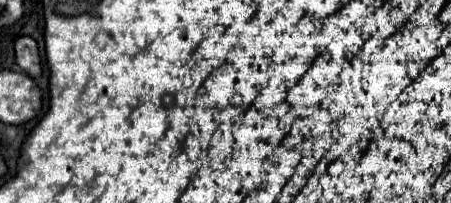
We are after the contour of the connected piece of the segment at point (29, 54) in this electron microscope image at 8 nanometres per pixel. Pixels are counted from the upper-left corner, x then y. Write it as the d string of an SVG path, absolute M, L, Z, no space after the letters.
M18 37L16 39L16 63L30 75L40 77L42 75L42 57L36 39L32 37Z

